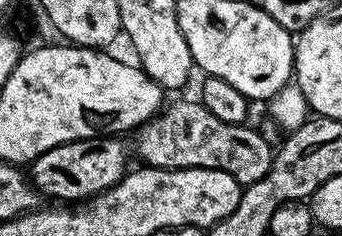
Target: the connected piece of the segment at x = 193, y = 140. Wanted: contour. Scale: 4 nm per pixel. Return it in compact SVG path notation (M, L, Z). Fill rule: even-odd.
M199 101L164 106L159 114L138 128L136 135L139 136L135 147L133 143L134 154L136 151L148 167L221 169L241 185L261 181L271 168L272 144L255 127L220 121Z

